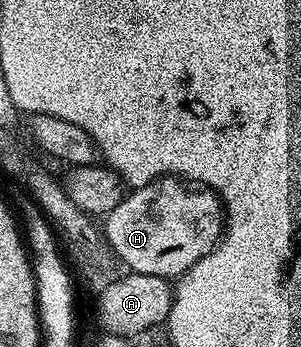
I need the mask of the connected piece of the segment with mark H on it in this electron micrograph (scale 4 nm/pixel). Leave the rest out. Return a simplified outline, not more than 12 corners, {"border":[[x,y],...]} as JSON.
{"border":[[173,175],[105,216],[128,272],[178,280],[225,234],[223,202]]}

